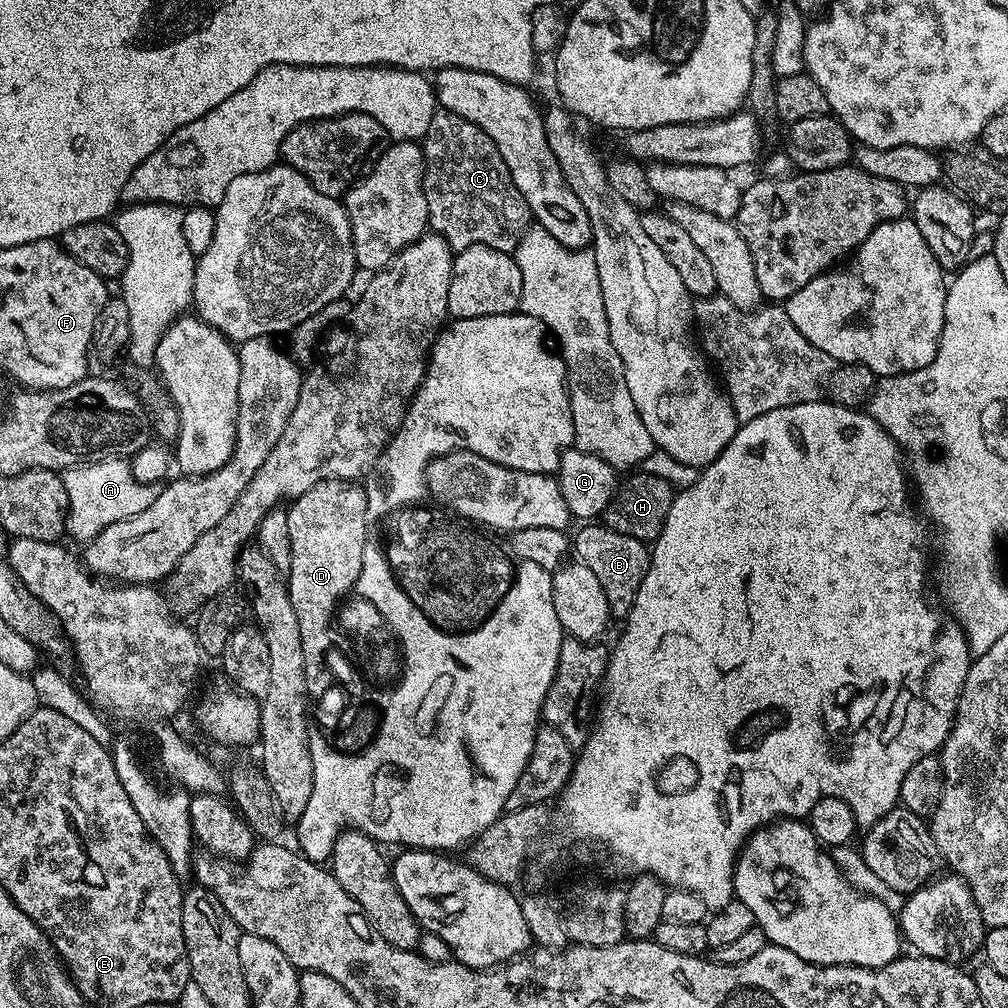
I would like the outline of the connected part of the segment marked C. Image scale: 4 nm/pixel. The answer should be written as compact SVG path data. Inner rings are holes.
M439 107L430 120L422 141L424 150L423 192L426 194L429 227L440 235L454 252L472 245L490 246L494 250L513 253L532 224L529 203L513 184L509 167L502 159L497 144L474 122L469 122L453 111Z

